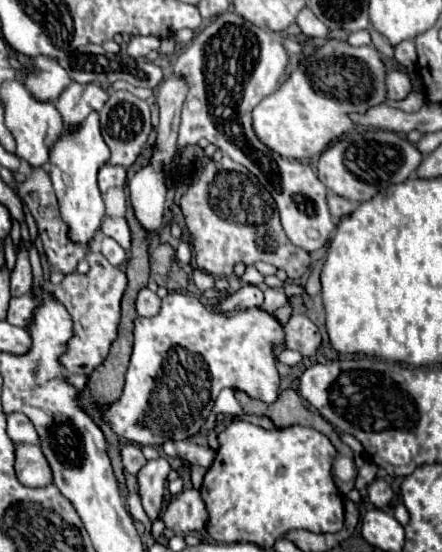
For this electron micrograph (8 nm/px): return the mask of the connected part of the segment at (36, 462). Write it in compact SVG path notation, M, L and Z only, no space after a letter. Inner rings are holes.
M20 443L16 445L16 475L26 487L44 487L52 483L52 471L38 445Z

